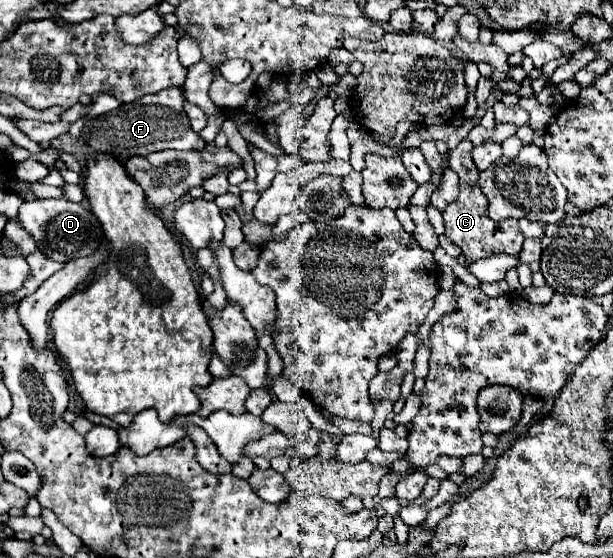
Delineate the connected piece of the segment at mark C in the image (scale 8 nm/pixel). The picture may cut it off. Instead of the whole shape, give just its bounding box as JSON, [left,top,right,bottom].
[443,139,523,261]

